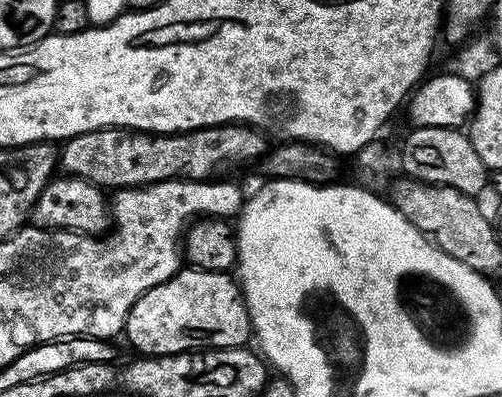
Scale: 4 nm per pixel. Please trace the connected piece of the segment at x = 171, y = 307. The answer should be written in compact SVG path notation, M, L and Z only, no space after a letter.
M180 268L169 280L146 290L133 304L125 327L125 338L143 356L246 347L252 334L251 317L238 281L227 272L194 268Z

